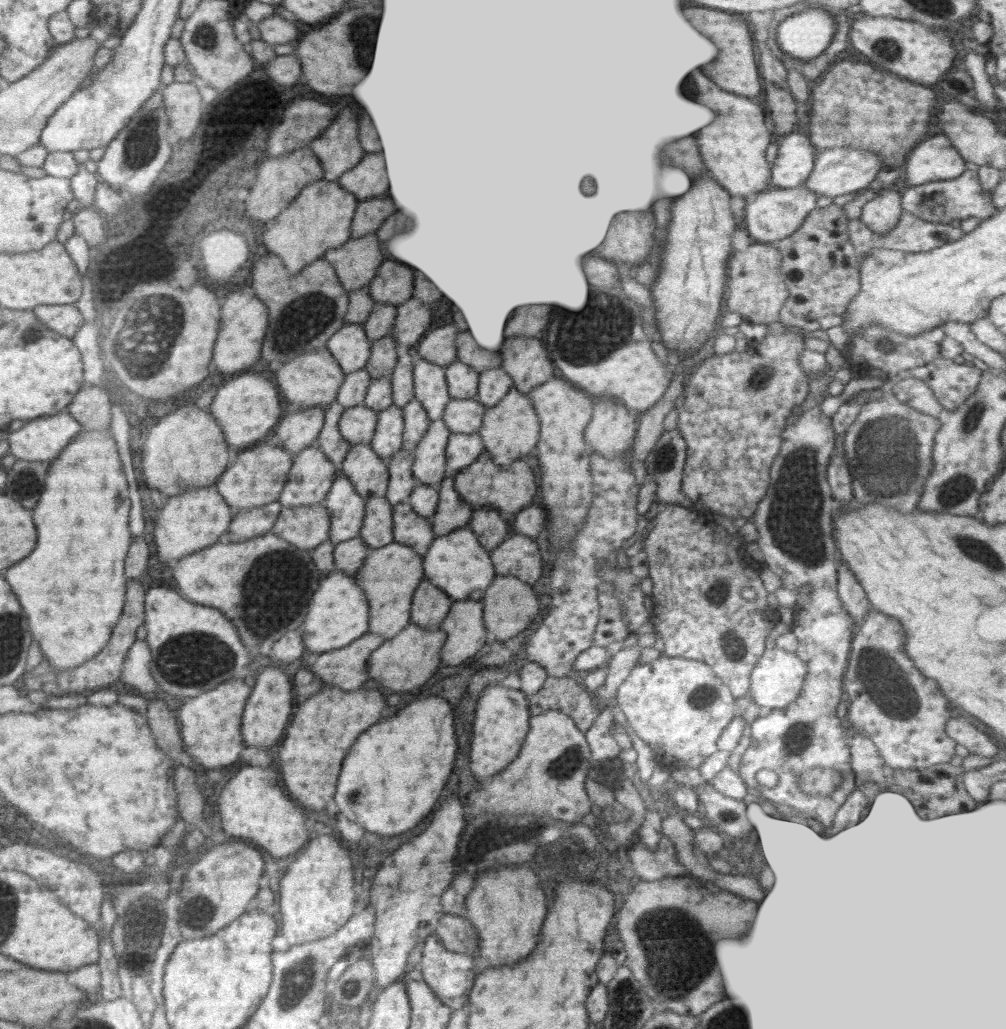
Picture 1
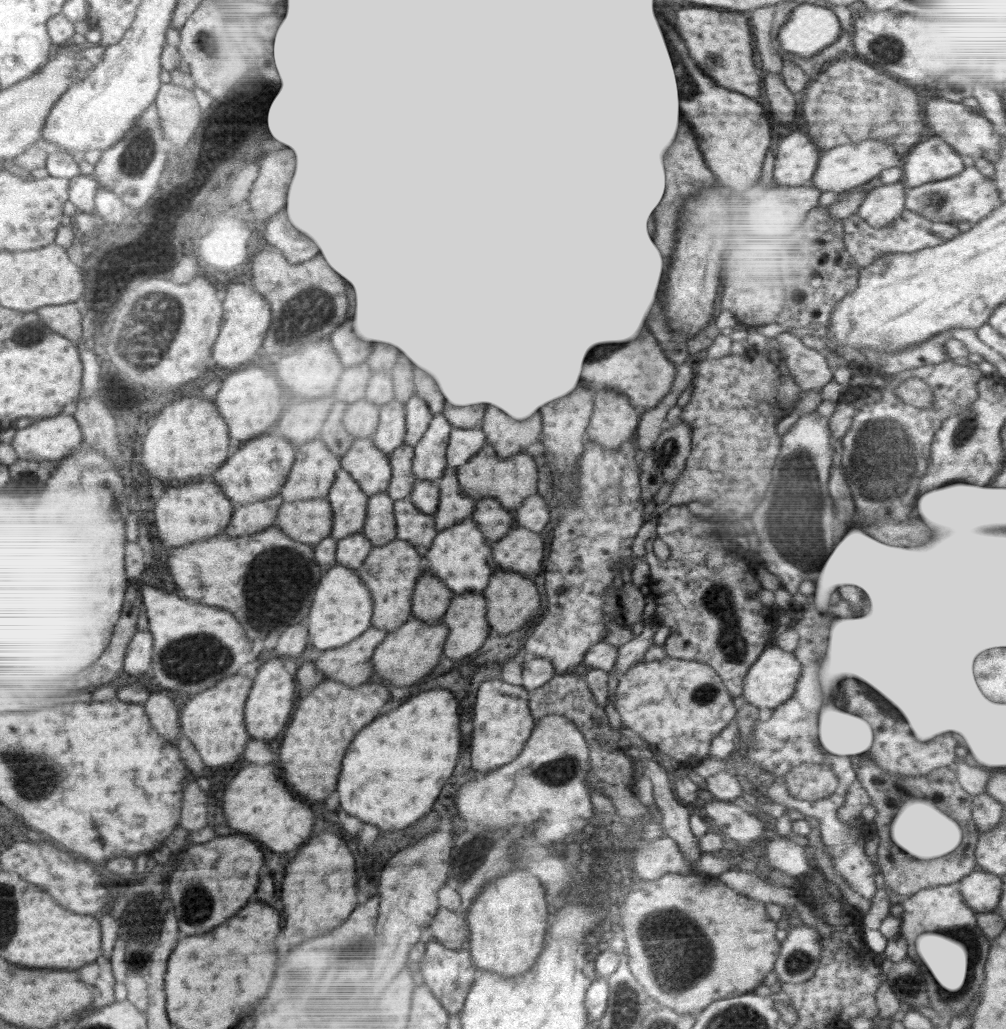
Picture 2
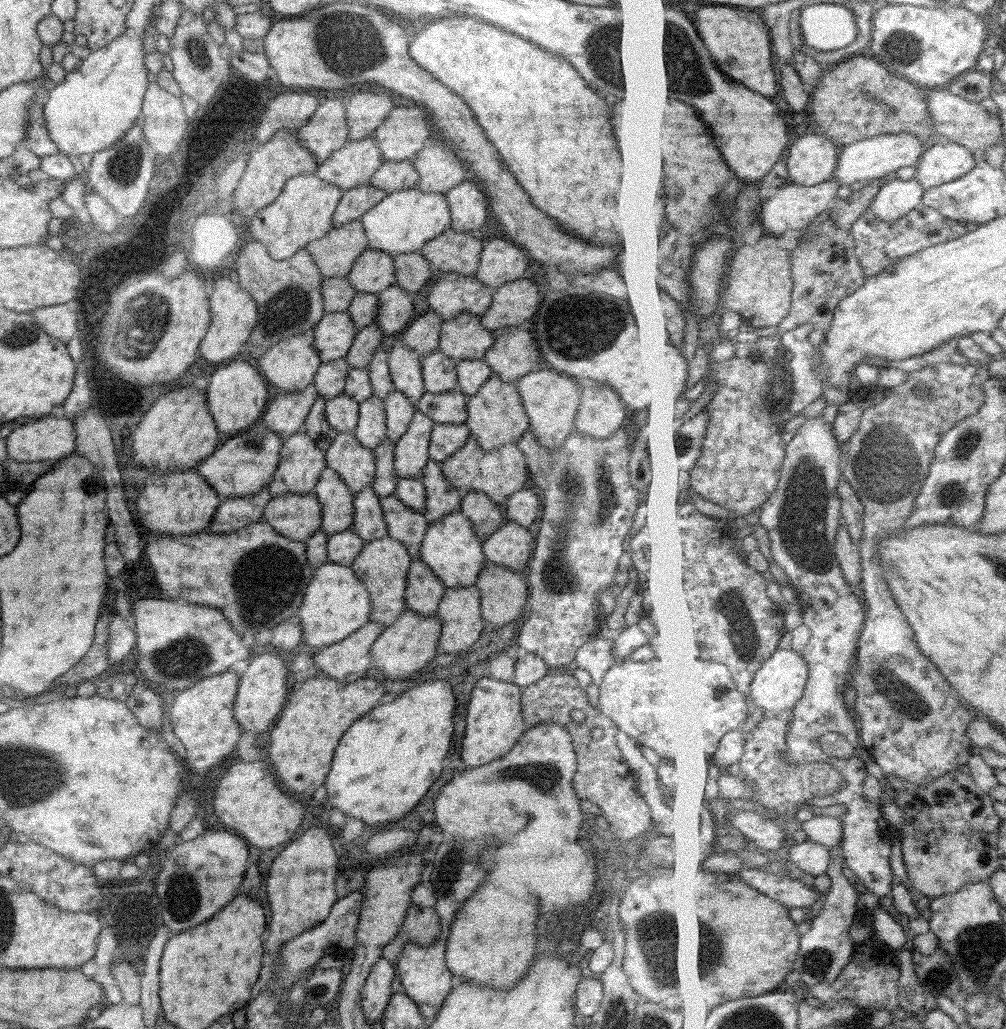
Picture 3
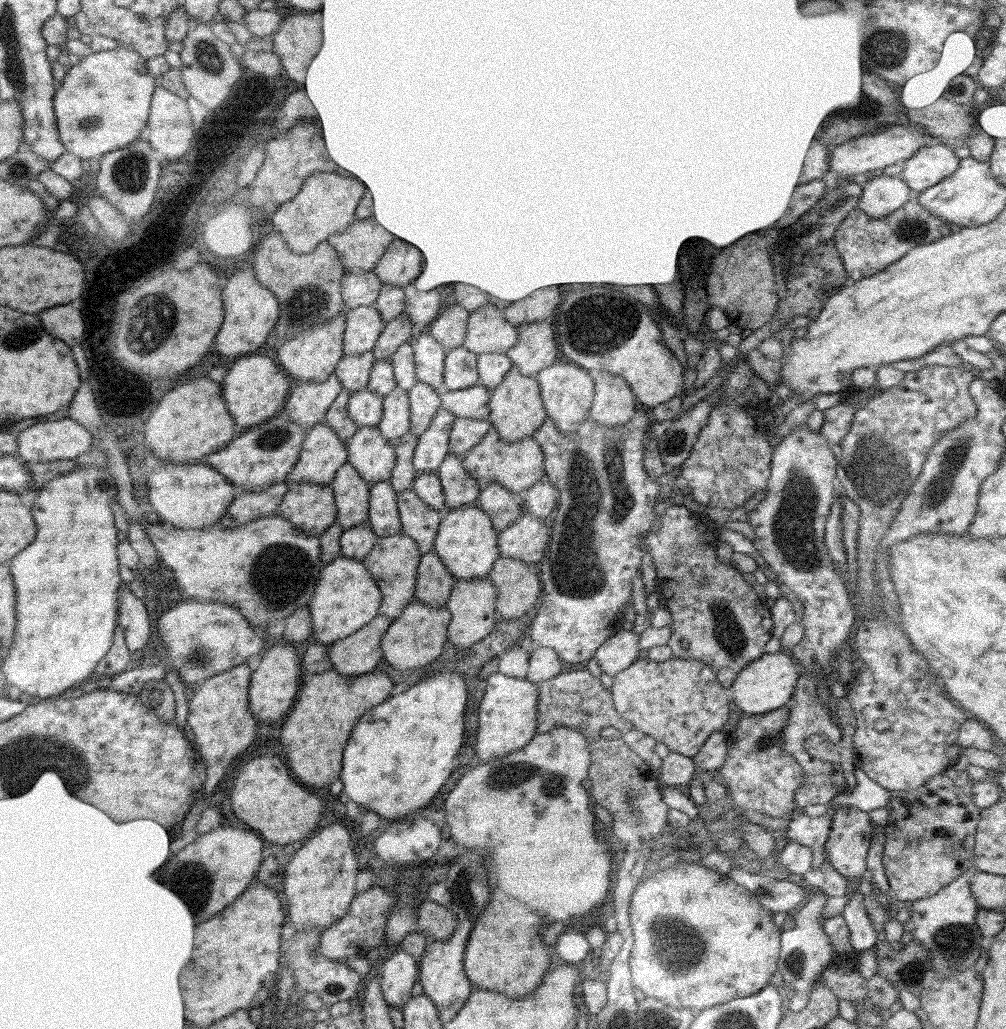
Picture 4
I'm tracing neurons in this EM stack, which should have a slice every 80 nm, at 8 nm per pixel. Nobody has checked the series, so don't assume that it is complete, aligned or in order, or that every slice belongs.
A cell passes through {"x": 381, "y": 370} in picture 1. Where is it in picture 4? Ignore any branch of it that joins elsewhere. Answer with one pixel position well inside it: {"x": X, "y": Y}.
{"x": 396, "y": 334}

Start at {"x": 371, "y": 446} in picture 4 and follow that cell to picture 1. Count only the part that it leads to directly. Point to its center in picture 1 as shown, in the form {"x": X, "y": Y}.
{"x": 369, "y": 471}

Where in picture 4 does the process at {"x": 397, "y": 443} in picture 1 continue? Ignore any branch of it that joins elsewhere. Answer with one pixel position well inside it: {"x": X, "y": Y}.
{"x": 395, "y": 425}

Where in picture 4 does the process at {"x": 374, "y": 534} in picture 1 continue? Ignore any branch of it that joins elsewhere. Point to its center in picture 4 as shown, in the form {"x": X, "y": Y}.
{"x": 384, "y": 518}

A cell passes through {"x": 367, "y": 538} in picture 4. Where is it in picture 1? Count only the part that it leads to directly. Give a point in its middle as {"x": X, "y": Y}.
{"x": 350, "y": 556}

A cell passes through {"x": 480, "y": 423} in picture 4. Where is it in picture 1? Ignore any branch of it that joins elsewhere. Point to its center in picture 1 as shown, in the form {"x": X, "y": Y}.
{"x": 464, "y": 449}

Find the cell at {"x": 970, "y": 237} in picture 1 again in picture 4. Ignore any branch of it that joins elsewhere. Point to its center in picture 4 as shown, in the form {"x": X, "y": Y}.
{"x": 948, "y": 290}

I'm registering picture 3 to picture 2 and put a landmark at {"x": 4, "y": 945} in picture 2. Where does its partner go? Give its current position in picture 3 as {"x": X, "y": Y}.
{"x": 1, "y": 945}

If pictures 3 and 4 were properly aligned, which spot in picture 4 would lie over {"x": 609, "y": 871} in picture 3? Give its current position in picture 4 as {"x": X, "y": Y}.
{"x": 617, "y": 871}

